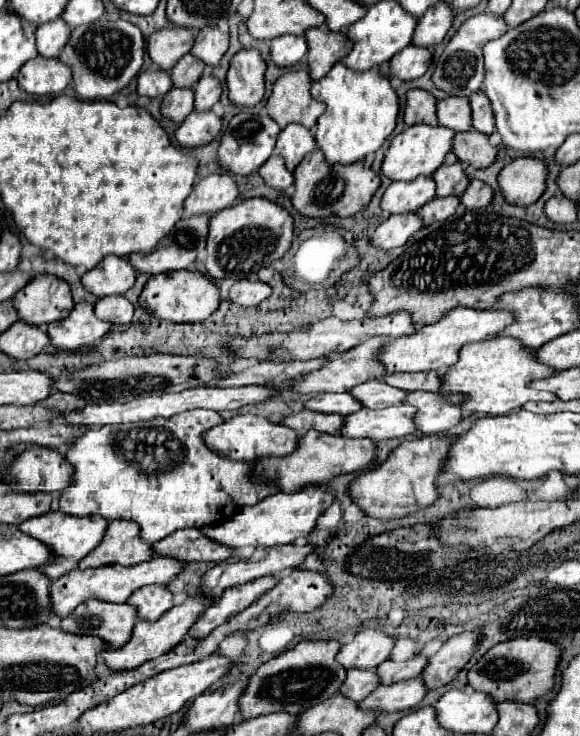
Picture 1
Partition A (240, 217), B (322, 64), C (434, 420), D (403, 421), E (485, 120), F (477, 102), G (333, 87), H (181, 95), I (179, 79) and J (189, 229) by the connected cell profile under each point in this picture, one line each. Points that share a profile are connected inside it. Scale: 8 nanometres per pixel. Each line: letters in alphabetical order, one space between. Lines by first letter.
A
B
C
D
E F
G
H
I
J

